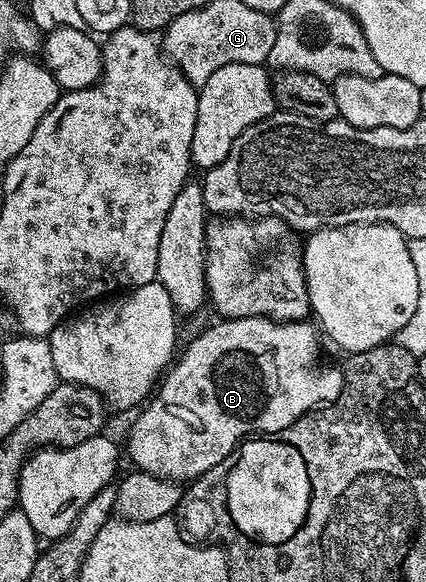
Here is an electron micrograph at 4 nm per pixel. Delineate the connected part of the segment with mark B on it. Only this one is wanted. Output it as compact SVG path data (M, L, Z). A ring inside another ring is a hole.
M265 317L220 318L215 322L219 323L205 328L183 352L178 352L157 390L138 412L127 435L127 447L125 443L126 458L128 455L138 470L172 481L197 479L213 465L226 463L244 439L256 433L284 431L301 416L334 403L343 392L342 370L338 366L319 367L321 335L314 322L284 323Z

